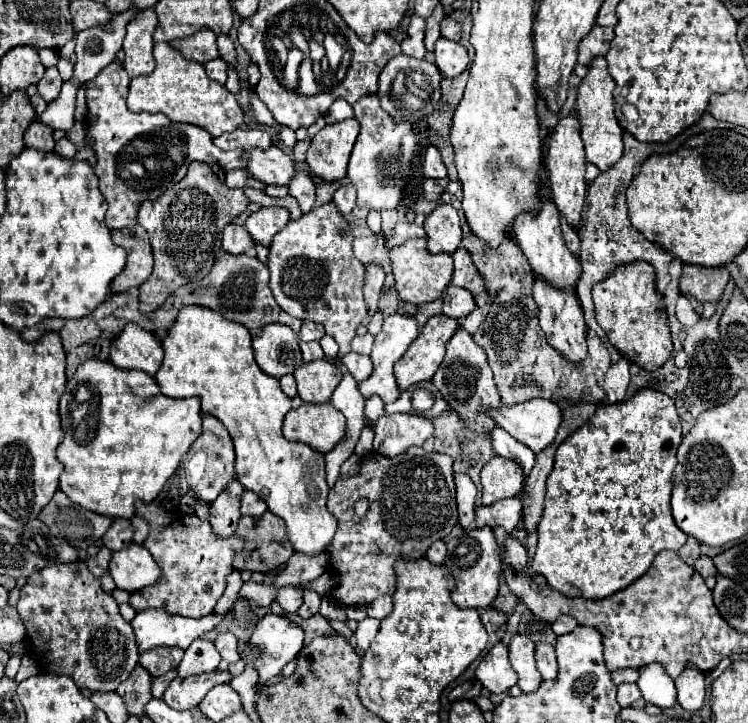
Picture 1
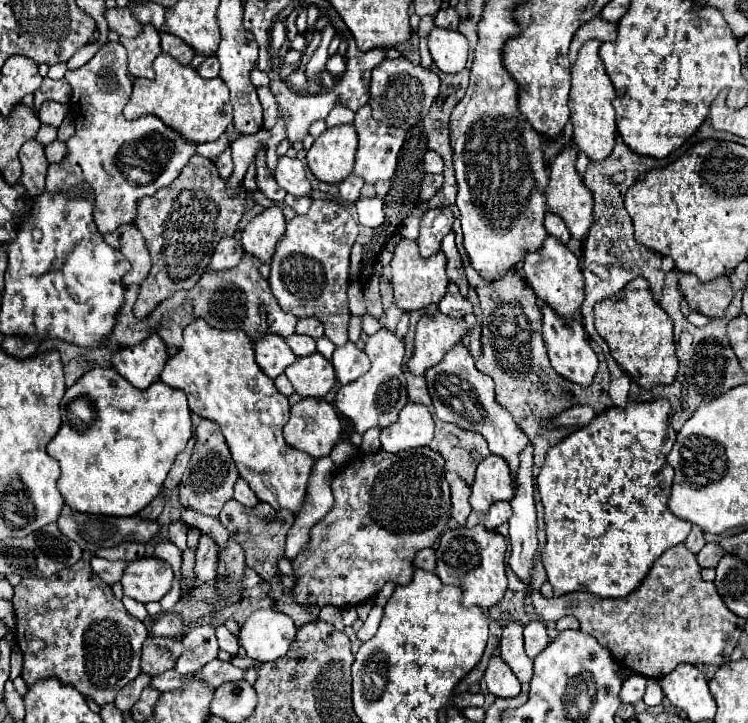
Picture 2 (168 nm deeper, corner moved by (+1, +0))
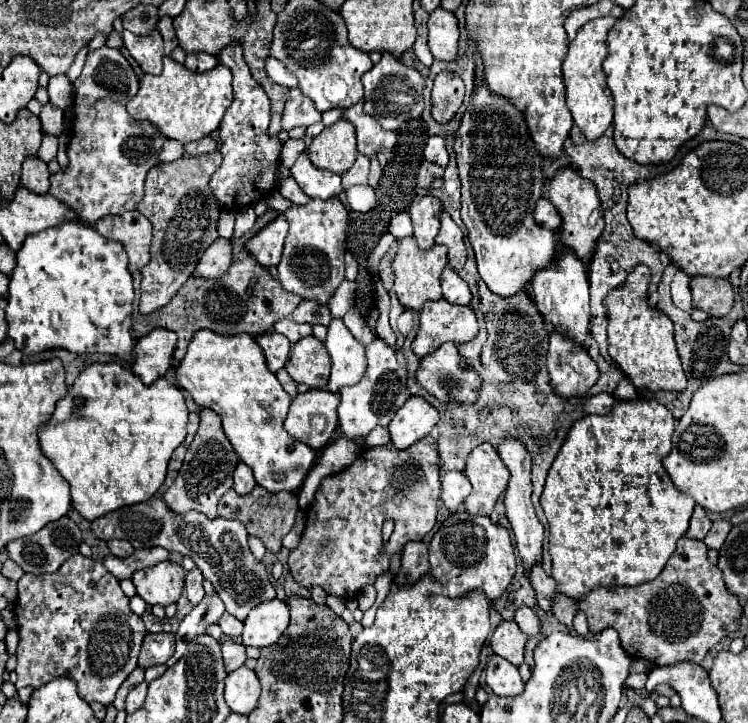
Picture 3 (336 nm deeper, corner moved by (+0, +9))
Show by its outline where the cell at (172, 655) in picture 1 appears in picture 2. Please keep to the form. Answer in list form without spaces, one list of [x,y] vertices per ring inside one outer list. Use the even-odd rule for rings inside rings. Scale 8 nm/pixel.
[[[147,637],[141,651],[141,671],[151,677],[173,669],[181,657],[181,641],[161,641],[161,637]]]

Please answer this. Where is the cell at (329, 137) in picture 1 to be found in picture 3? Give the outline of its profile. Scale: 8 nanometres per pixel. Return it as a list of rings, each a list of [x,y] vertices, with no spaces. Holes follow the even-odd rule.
[[[338,120],[324,128],[310,144],[308,158],[316,168],[344,174],[356,160],[354,126],[348,120]]]

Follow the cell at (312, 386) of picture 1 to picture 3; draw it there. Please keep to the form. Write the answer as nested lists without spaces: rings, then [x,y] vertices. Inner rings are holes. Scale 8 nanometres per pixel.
[[[306,336],[292,344],[290,358],[286,362],[288,374],[298,382],[312,388],[324,388],[328,384],[330,376],[330,356],[324,348],[324,342],[320,342],[314,336]]]

